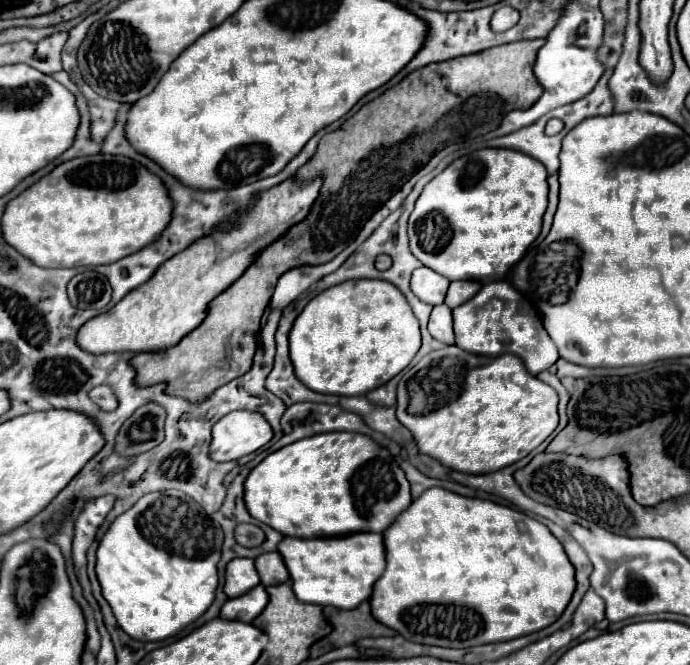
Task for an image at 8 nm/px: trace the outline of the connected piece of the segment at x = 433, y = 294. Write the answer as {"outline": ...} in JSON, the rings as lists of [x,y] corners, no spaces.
{"outline":[[[419,267],[411,277],[411,291],[429,305],[441,305],[449,287],[449,279],[429,267]]]}

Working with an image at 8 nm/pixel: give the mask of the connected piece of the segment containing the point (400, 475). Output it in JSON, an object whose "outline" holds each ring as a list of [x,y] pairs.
{"outline":[[[321,433],[285,445],[267,455],[245,479],[245,507],[249,515],[285,537],[339,537],[349,533],[381,533],[411,503],[409,481],[385,447],[359,433]]]}

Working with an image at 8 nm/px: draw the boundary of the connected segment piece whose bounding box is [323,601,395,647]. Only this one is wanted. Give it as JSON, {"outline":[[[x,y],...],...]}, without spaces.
{"outline":[[[363,601],[357,609],[353,611],[339,611],[335,607],[325,607],[325,615],[329,615],[333,623],[333,631],[325,637],[331,647],[343,647],[343,645],[353,645],[363,637],[385,637],[385,635],[395,635],[393,629],[377,623],[369,611],[369,603]]]}

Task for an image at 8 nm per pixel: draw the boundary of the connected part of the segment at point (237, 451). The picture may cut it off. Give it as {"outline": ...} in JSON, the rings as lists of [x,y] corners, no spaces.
{"outline":[[[233,411],[215,423],[209,455],[215,461],[235,461],[263,447],[271,437],[271,425],[261,413]]]}

